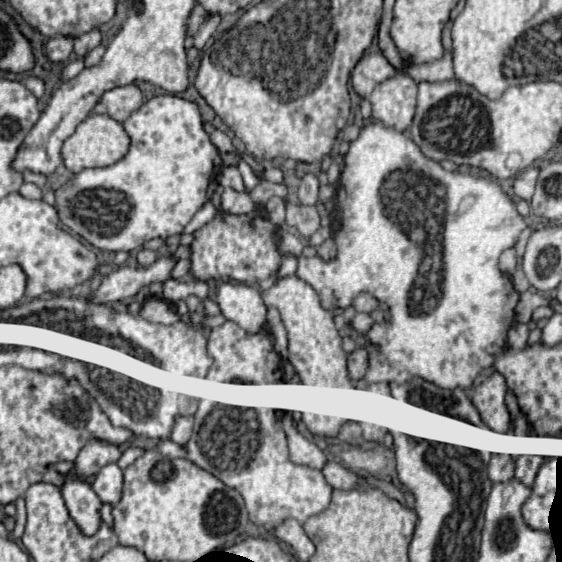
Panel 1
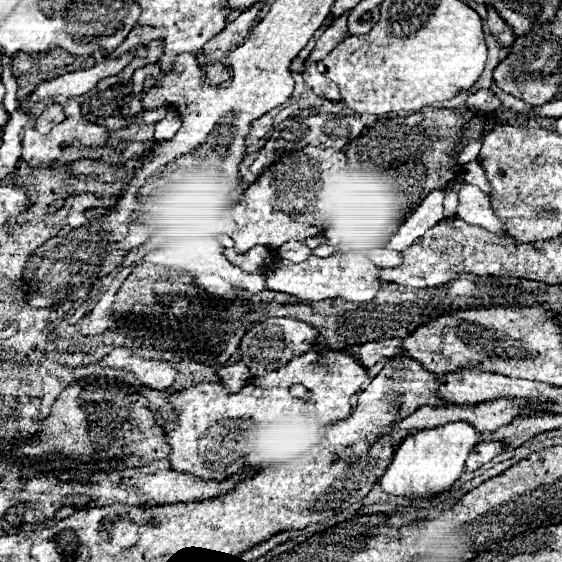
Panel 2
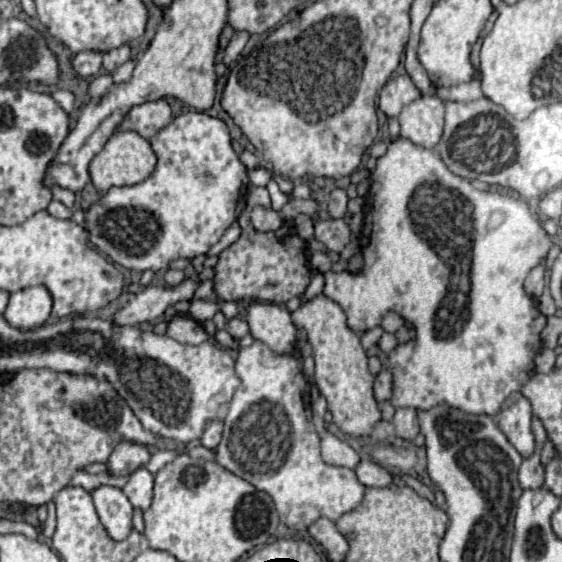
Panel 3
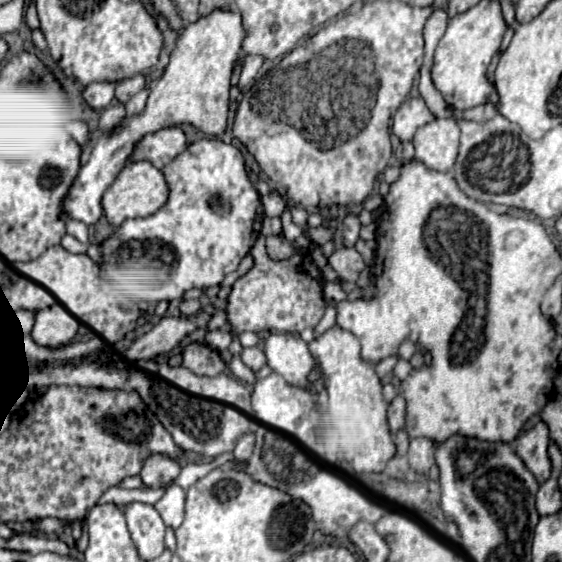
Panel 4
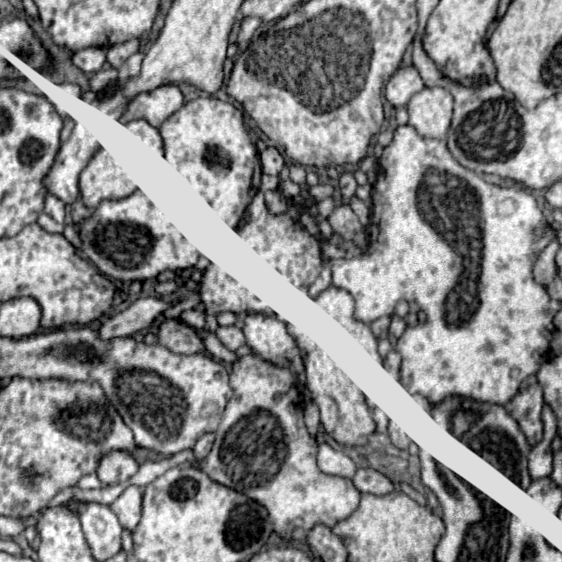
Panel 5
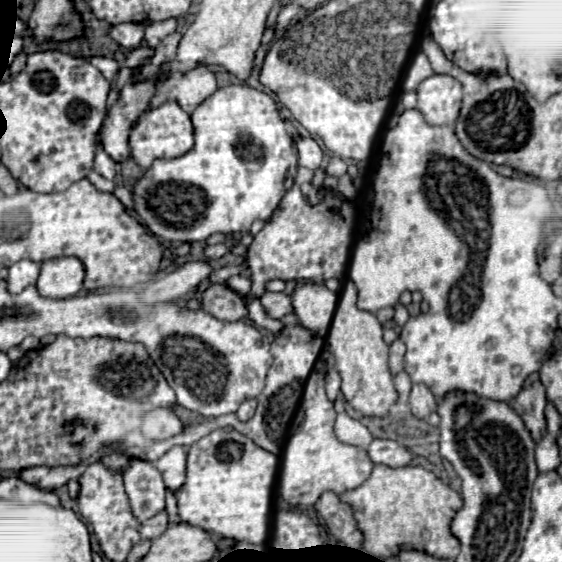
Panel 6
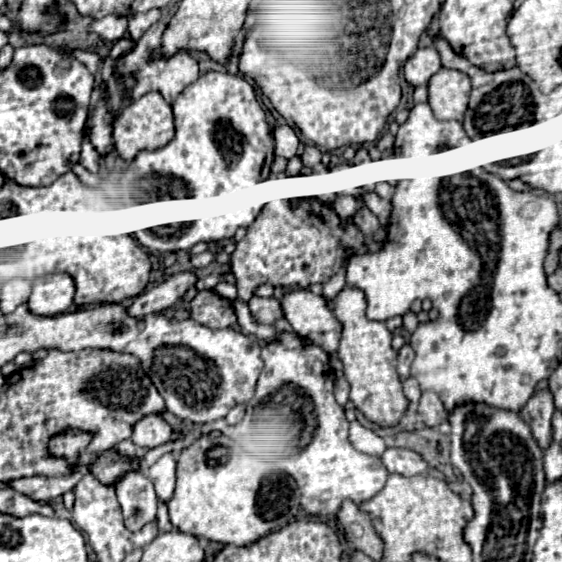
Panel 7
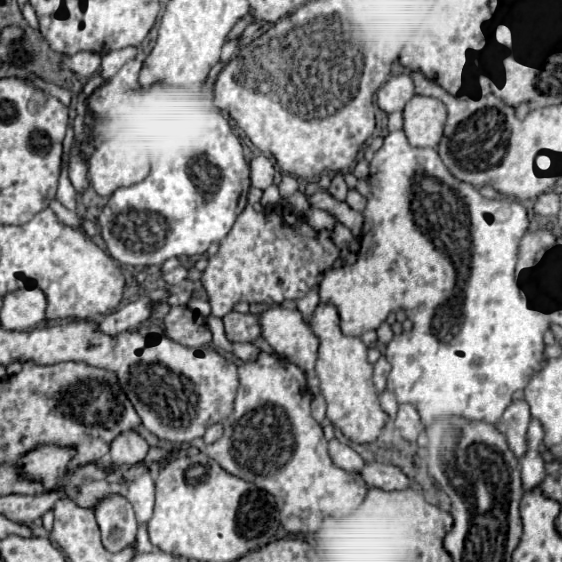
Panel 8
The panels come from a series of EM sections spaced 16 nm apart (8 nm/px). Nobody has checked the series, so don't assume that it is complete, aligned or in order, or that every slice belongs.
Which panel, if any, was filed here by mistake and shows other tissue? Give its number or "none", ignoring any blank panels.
2

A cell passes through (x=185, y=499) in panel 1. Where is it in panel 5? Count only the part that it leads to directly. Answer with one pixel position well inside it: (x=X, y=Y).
(x=194, y=529)

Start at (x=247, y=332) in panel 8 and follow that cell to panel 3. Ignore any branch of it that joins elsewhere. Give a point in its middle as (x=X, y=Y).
(x=237, y=327)

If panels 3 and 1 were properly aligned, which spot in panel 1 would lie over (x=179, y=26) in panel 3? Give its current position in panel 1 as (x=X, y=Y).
(x=150, y=9)

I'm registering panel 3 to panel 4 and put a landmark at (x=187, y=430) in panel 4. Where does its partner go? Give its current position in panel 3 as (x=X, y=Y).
(x=157, y=415)

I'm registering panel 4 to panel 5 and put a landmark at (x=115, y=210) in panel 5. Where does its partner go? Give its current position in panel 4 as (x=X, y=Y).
(x=140, y=228)

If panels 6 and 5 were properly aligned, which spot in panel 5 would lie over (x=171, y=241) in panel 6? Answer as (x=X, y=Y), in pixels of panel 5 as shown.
(x=122, y=280)

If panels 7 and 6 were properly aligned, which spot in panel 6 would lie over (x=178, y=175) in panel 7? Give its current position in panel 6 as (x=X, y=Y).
(x=197, y=184)

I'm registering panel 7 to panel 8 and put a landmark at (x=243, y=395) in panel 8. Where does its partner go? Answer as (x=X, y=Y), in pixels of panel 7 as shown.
(x=266, y=376)

